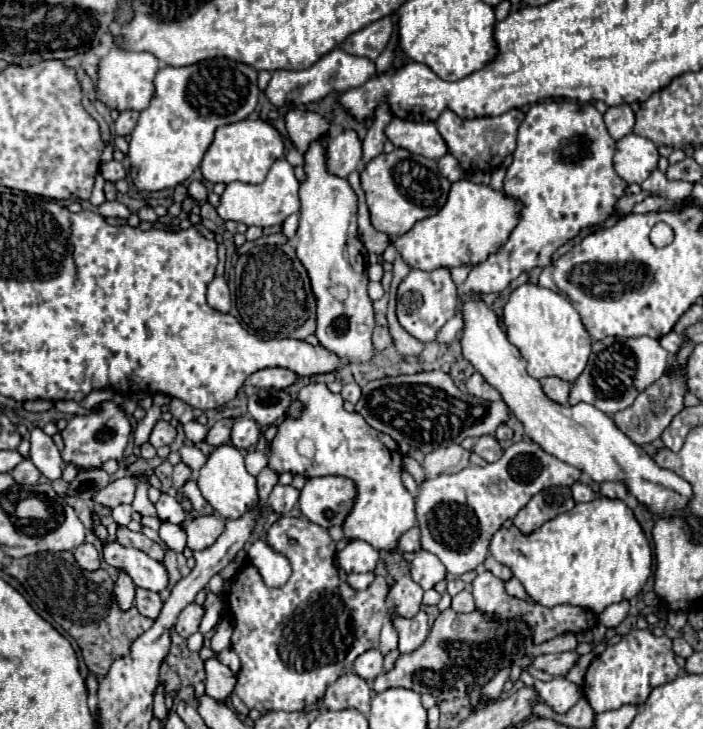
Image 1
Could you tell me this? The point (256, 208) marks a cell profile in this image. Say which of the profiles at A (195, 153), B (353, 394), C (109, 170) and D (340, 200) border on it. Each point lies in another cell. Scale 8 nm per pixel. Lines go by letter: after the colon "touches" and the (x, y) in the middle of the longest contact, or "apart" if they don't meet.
A: apart
B: apart
C: apart
D: touches (299, 199)

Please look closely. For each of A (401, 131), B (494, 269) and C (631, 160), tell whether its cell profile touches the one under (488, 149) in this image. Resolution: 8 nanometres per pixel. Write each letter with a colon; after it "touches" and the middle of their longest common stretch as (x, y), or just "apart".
A: touches (440, 136)
B: touches (517, 132)
C: apart

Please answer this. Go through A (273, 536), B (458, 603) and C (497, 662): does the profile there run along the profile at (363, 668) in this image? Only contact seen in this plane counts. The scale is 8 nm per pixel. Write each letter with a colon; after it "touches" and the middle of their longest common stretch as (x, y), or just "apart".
A: touches (361, 654)
B: apart
C: touches (377, 676)

